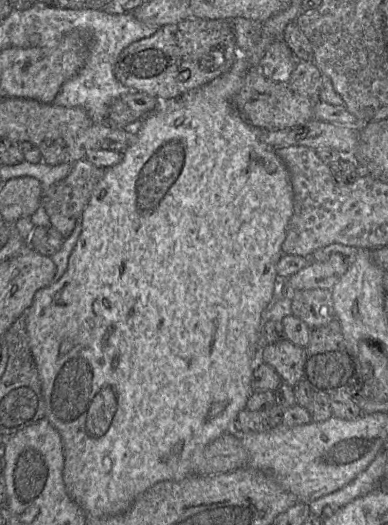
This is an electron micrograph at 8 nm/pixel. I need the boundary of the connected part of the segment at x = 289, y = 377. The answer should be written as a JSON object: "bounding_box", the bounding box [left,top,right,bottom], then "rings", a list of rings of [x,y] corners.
{"bounding_box":[260,339,306,386],"rings":[[[288,339],[267,344],[260,351],[260,361],[275,369],[282,383],[295,386],[303,381],[306,352]]]}

